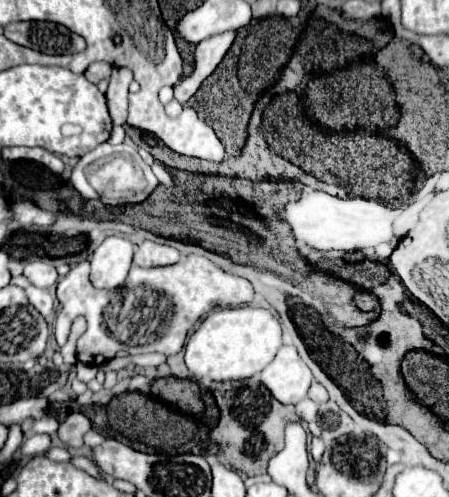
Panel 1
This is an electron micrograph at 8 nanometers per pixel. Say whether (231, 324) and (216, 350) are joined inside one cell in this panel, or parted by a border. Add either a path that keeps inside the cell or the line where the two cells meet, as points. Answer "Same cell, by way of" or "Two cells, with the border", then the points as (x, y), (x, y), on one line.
Same cell, by way of (218, 337)

